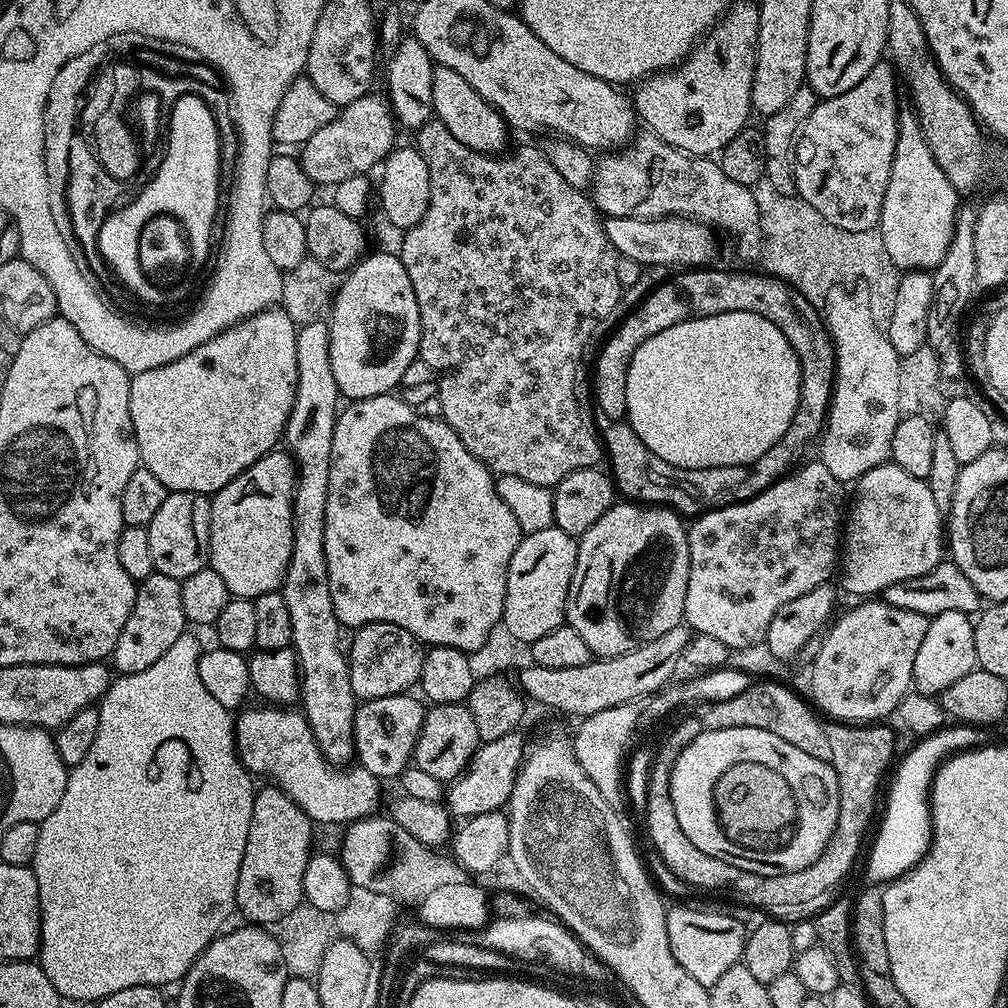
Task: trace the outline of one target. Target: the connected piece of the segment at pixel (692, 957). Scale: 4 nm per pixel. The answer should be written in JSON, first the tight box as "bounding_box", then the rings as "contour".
{"bounding_box":[666,904,746,986],"contour":[[[684,904],[677,908],[669,907],[667,914],[666,934],[670,938],[670,950],[678,966],[682,966],[682,970],[686,970],[694,982],[710,986],[718,982],[718,978],[722,978],[730,966],[741,963],[746,933],[732,914],[707,912],[704,908],[687,908]]]}

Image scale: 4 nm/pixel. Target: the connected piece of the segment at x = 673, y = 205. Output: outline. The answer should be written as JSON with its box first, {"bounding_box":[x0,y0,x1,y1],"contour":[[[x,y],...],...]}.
{"bounding_box":[590,130,761,260],"contour":[[[647,130],[641,131],[627,146],[605,151],[601,156],[604,157],[601,160],[599,157],[594,164],[590,199],[605,217],[642,216],[646,220],[661,220],[664,216],[687,216],[713,229],[725,228],[726,231],[733,232],[736,235],[736,252],[742,259],[748,260],[751,256],[756,258],[761,255],[759,208],[752,189],[728,178],[715,159],[689,156],[687,152],[681,152],[664,140],[659,140]]]}

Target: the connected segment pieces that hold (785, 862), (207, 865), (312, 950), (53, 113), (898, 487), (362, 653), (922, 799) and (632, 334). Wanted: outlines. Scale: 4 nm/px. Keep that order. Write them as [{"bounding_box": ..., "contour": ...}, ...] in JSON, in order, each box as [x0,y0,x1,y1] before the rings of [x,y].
[{"bounding_box":[672,728,838,878],"contour":[[[710,728],[677,754],[673,764],[672,800],[682,832],[702,854],[710,854],[761,878],[806,870],[824,853],[838,822],[838,778],[831,763],[790,746],[770,730]]]},{"bounding_box":[30,634,257,1002],"contour":[[[185,634],[178,638],[178,642],[174,642],[174,646],[170,646],[170,650],[166,650],[166,654],[162,654],[162,658],[158,658],[158,662],[154,662],[154,666],[146,666],[146,670],[138,670],[138,674],[130,674],[129,676],[117,675],[113,679],[112,683],[108,685],[108,691],[104,693],[98,704],[100,709],[98,734],[94,737],[94,746],[90,746],[90,754],[86,754],[86,758],[82,758],[80,764],[71,765],[68,781],[66,782],[66,790],[62,794],[58,806],[54,806],[54,810],[46,819],[39,821],[38,850],[34,850],[34,858],[30,865],[34,878],[38,882],[38,898],[40,899],[40,950],[38,963],[40,969],[46,974],[46,978],[50,978],[54,990],[58,990],[58,994],[65,1001],[92,1000],[92,1002],[98,1002],[104,996],[118,994],[118,990],[126,990],[126,986],[160,988],[165,986],[164,984],[173,983],[172,985],[175,985],[183,980],[185,974],[190,970],[190,966],[200,957],[202,950],[206,950],[206,946],[210,941],[216,939],[218,933],[225,927],[223,924],[227,922],[228,915],[234,912],[236,908],[238,874],[242,866],[242,854],[246,854],[246,842],[250,834],[250,818],[254,810],[257,789],[255,787],[252,788],[253,773],[245,768],[244,763],[240,760],[240,753],[236,748],[236,726],[233,713],[224,708],[222,702],[218,702],[218,698],[214,698],[214,694],[210,694],[210,690],[206,690],[206,686],[202,686],[202,678],[199,674],[201,655],[202,647],[200,648],[199,642],[191,634]]]},{"bounding_box":[276,893,398,979],"contour":[[[363,893],[362,898],[356,898],[356,896],[349,897],[346,907],[340,912],[326,912],[324,910],[318,910],[312,904],[302,902],[298,907],[286,915],[280,921],[277,921],[276,928],[278,929],[279,939],[282,941],[283,956],[286,958],[287,968],[291,977],[302,977],[304,979],[311,979],[319,972],[321,966],[321,960],[325,956],[326,950],[336,940],[343,939],[355,939],[356,944],[360,949],[372,954],[374,950],[380,949],[384,942],[393,935],[397,922],[396,921],[396,908],[398,909],[397,901],[389,898],[386,895],[378,895],[376,893]]]},{"bounding_box":[43,50,106,196],"contour":[[[93,50],[83,52],[66,62],[62,70],[54,78],[47,95],[46,110],[43,111],[43,158],[46,162],[46,174],[50,181],[53,195],[60,196],[65,193],[69,179],[70,148],[73,138],[78,133],[80,106],[91,79],[101,67],[106,56]]]},{"bounding_box":[839,462,946,598],"contour":[[[891,462],[874,466],[855,481],[856,501],[852,513],[847,513],[846,527],[842,532],[842,571],[839,573],[839,587],[856,598],[872,598],[894,586],[894,582],[906,582],[922,574],[930,574],[946,556],[946,520],[940,512],[930,492],[927,480],[906,474],[898,465]]]},{"bounding_box":[347,624,424,702],"contour":[[[365,624],[355,629],[352,649],[347,649],[350,686],[357,701],[363,702],[374,698],[398,696],[409,691],[408,688],[419,681],[424,665],[424,652],[419,640],[409,632],[393,624]]]},{"bounding_box":[868,726,973,882],"contour":[[[951,726],[933,732],[919,741],[920,745],[895,769],[896,781],[892,784],[892,793],[888,796],[888,813],[880,824],[880,833],[872,844],[872,853],[868,856],[869,881],[891,882],[916,867],[924,858],[932,839],[932,818],[930,815],[930,789],[932,781],[945,760],[973,747],[973,729],[968,726]]]},{"bounding_box":[592,283,690,422],"contour":[[[675,283],[660,284],[616,329],[612,337],[600,348],[596,356],[596,373],[592,376],[592,384],[596,387],[596,404],[608,415],[612,422],[621,421],[626,414],[626,374],[630,370],[630,362],[634,358],[634,350],[646,342],[646,338],[654,338],[662,330],[674,326],[678,322],[689,319],[690,305],[681,289]]]}]

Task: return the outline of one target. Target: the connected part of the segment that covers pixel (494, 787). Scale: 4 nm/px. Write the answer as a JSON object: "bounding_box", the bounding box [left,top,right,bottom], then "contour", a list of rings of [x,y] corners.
{"bounding_box":[446,730,526,818],"contour":[[[517,730],[502,734],[502,738],[483,741],[476,749],[464,773],[447,785],[446,807],[453,817],[467,818],[487,812],[499,812],[507,805],[526,755],[522,733],[523,731]]]}

